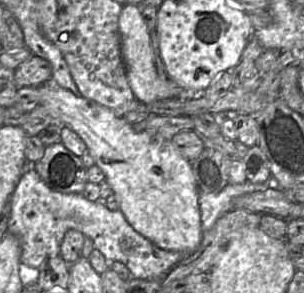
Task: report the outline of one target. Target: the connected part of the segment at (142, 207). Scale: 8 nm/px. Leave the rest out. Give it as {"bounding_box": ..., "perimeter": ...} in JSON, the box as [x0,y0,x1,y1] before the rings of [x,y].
{"bounding_box":[38,78,203,253],"perimeter":[[[51,78],[38,88],[41,105],[55,121],[72,129],[86,144],[128,223],[161,249],[194,253],[202,242],[203,231],[192,163],[170,140],[147,130],[136,132],[112,109],[75,95]]]}

